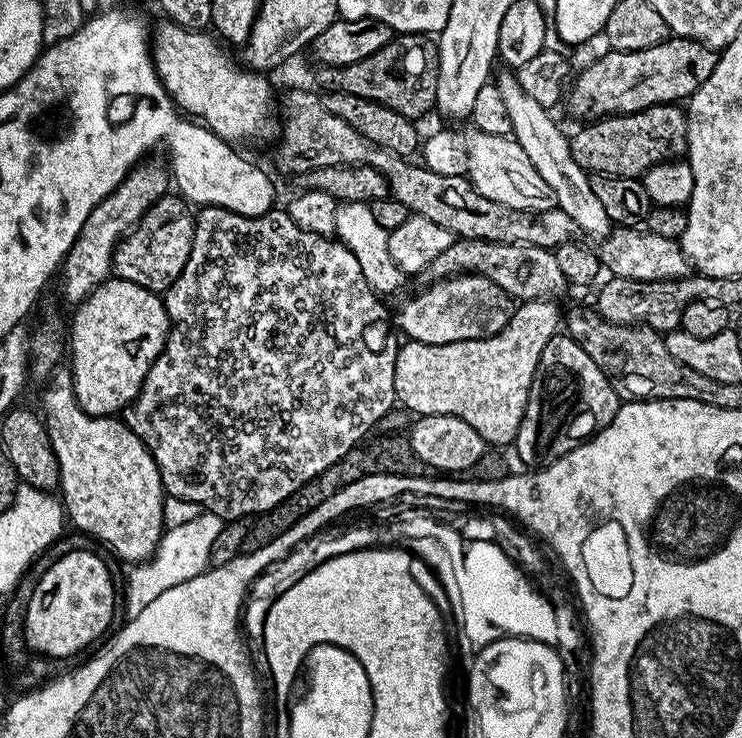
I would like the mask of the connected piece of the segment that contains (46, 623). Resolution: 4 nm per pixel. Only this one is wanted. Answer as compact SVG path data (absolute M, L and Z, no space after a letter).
M71 552L58 558L58 562L54 562L46 574L42 574L34 590L34 598L30 598L26 610L24 640L33 652L41 656L69 658L75 652L90 647L111 626L116 608L118 612L118 588L112 585L112 572L107 562L96 552Z

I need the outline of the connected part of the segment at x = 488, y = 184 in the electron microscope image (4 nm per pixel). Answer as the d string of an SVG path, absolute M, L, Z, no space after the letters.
M477 130L472 134L473 136L469 135L466 140L468 149L466 175L478 190L478 194L482 194L482 198L502 202L502 206L514 206L514 210L541 212L556 207L554 190L550 190L542 174L538 174L530 158L526 158L526 150L518 146L516 139L511 135L491 136Z

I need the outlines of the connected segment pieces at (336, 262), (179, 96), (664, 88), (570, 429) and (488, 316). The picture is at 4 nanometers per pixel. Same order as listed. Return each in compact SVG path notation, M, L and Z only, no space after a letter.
M204 206L195 213L196 229L194 230L194 242L190 250L190 258L186 258L186 266L182 270L182 274L175 280L167 292L163 293L164 309L168 312L168 322L170 331L168 333L168 341L164 347L161 356L154 362L154 366L150 366L150 370L146 374L146 378L140 387L140 393L135 396L132 403L124 409L122 419L124 425L131 430L135 436L146 446L146 450L154 458L154 462L160 468L160 481L164 484L164 491L168 496L177 496L183 500L189 500L200 505L201 509L213 512L216 516L224 517L225 521L238 520L241 518L252 518L261 512L270 510L274 506L278 506L278 502L282 502L290 494L294 494L294 490L298 490L298 486L302 486L306 482L310 482L310 478L314 478L318 474L322 474L322 470L326 470L334 462L338 462L338 458L346 455L355 444L361 443L369 435L371 428L375 429L379 425L380 420L388 412L393 411L394 405L397 403L396 391L394 390L394 366L396 365L396 354L398 351L397 341L392 341L390 337L383 336L380 328L376 324L380 324L384 320L384 304L378 293L366 282L366 278L362 274L362 268L358 266L358 258L354 258L354 254L345 251L344 261L340 261L340 256L336 252L324 253L322 249L316 248L317 241L310 238L309 233L302 232L300 228L290 219L287 211L273 210L264 216L243 216L242 214L234 214L225 208L217 208L215 206Z
M164 22L157 32L155 29L156 72L173 104L189 117L202 118L221 140L237 145L247 140L275 141L281 135L282 120L276 117L276 100L272 97L271 82L264 77L267 75L245 70L239 63L232 64L231 58L215 44L217 41L208 35L207 31L191 32L171 22Z
M672 36L658 46L633 52L605 51L605 56L575 73L566 92L566 104L576 116L603 118L609 114L640 112L655 104L675 104L687 101L714 74L717 53L697 40Z
M557 334L542 350L514 446L529 469L547 468L609 424L621 403L621 396L594 358L571 336Z
M461 274L447 280L437 280L425 287L424 292L412 296L400 308L396 324L408 340L423 344L445 344L463 340L481 340L498 334L512 316L514 301L490 278Z

